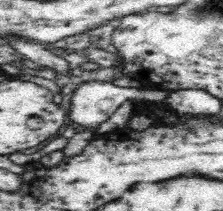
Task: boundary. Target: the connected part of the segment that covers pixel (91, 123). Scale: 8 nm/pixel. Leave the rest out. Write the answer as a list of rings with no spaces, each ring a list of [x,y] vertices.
[[[83,81],[79,87],[67,99],[68,105],[68,119],[73,123],[81,125],[85,131],[89,133],[97,133],[97,129],[125,103],[131,99],[139,99],[147,102],[160,102],[167,99],[171,95],[172,90],[153,89],[151,87],[121,87],[116,86],[109,81]]]

